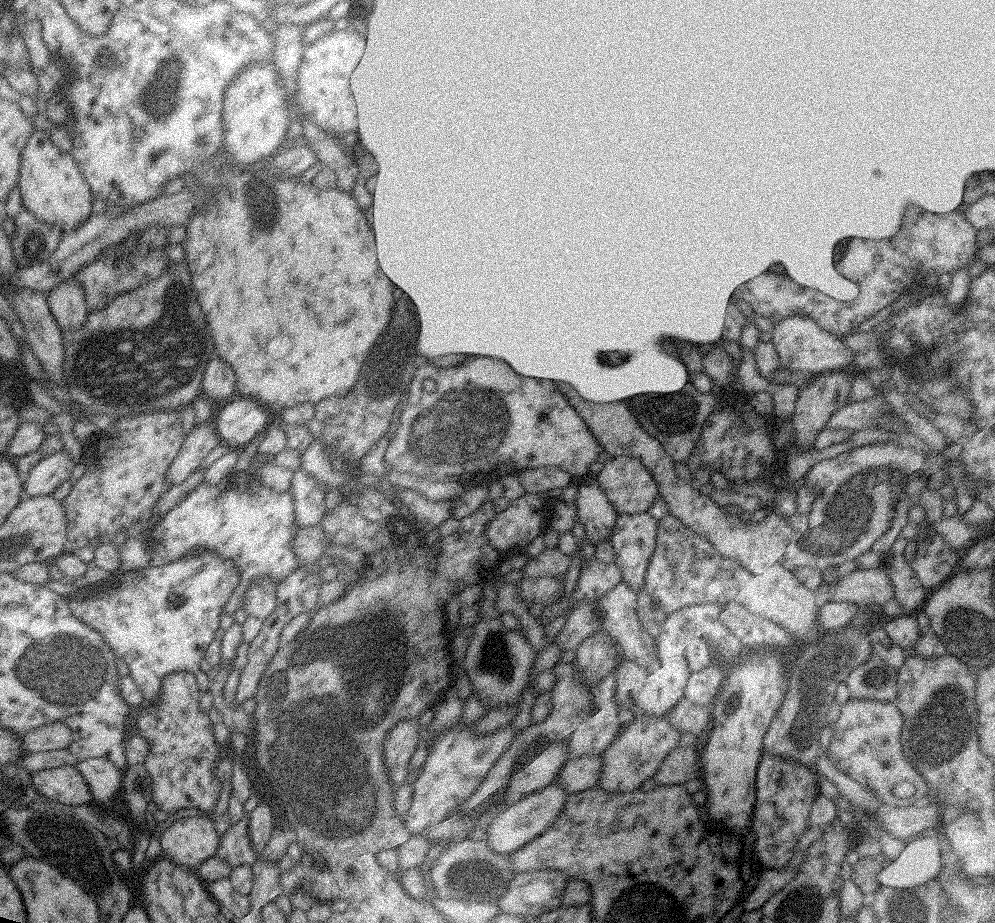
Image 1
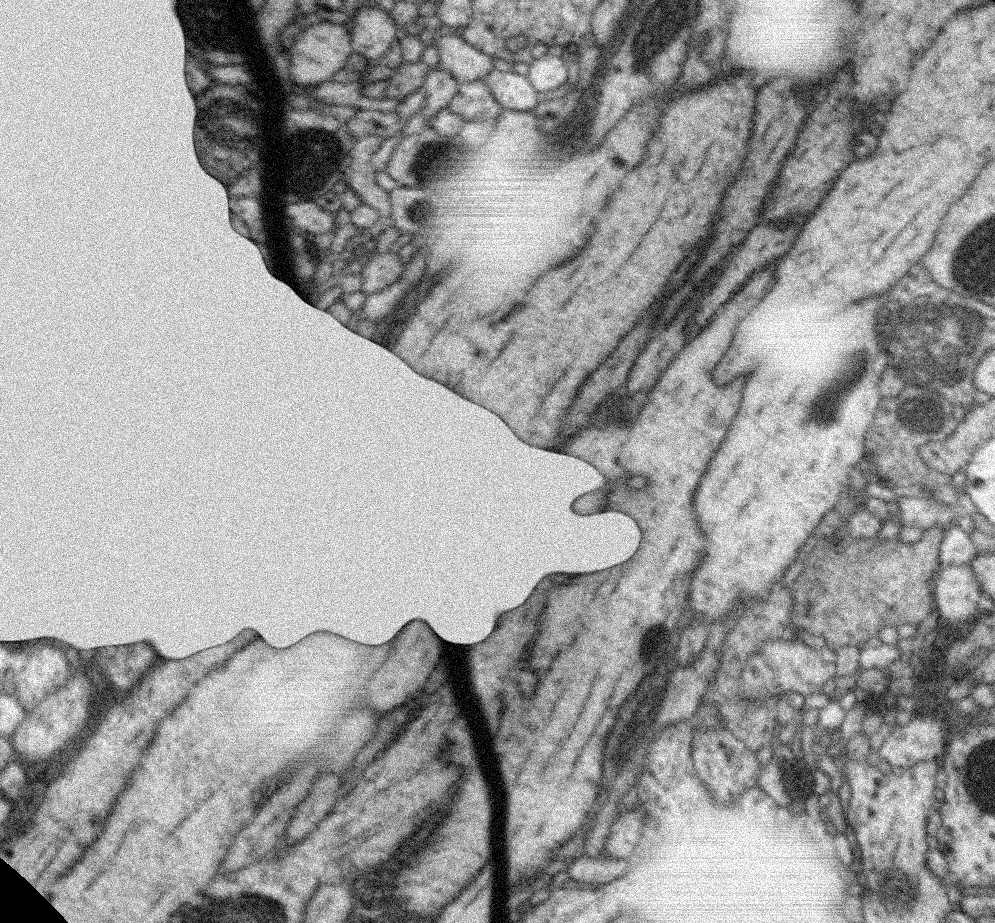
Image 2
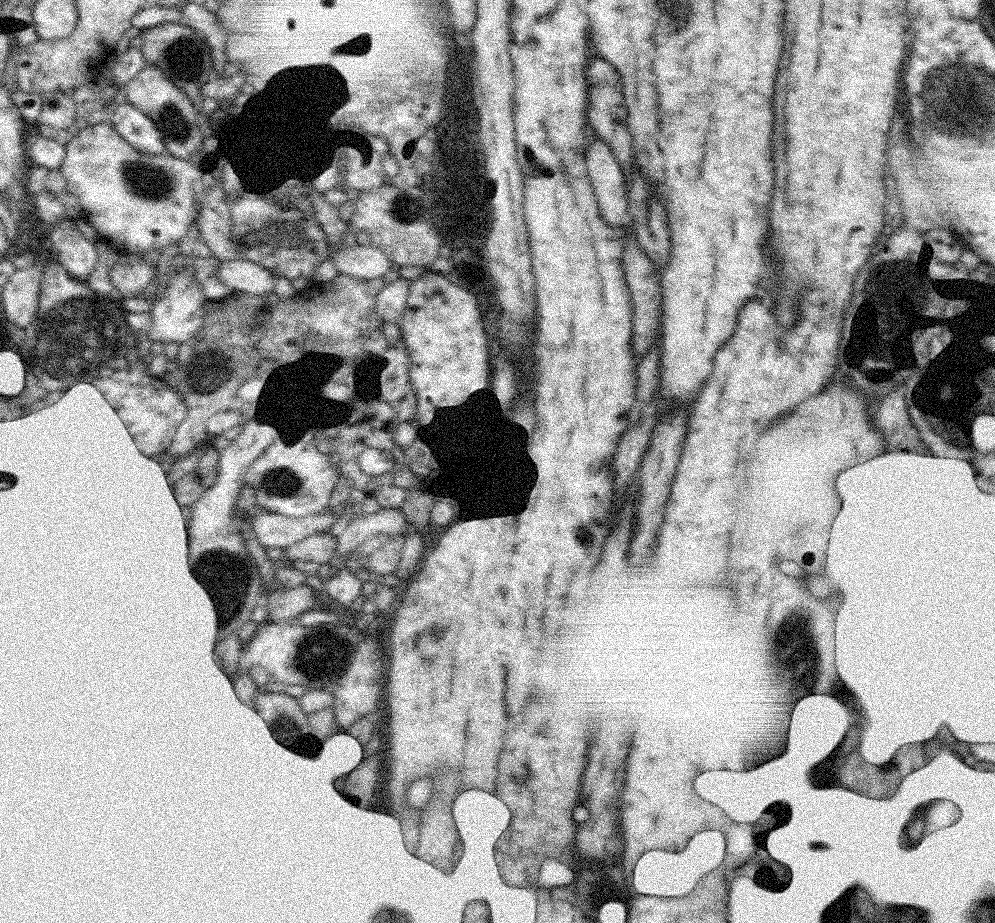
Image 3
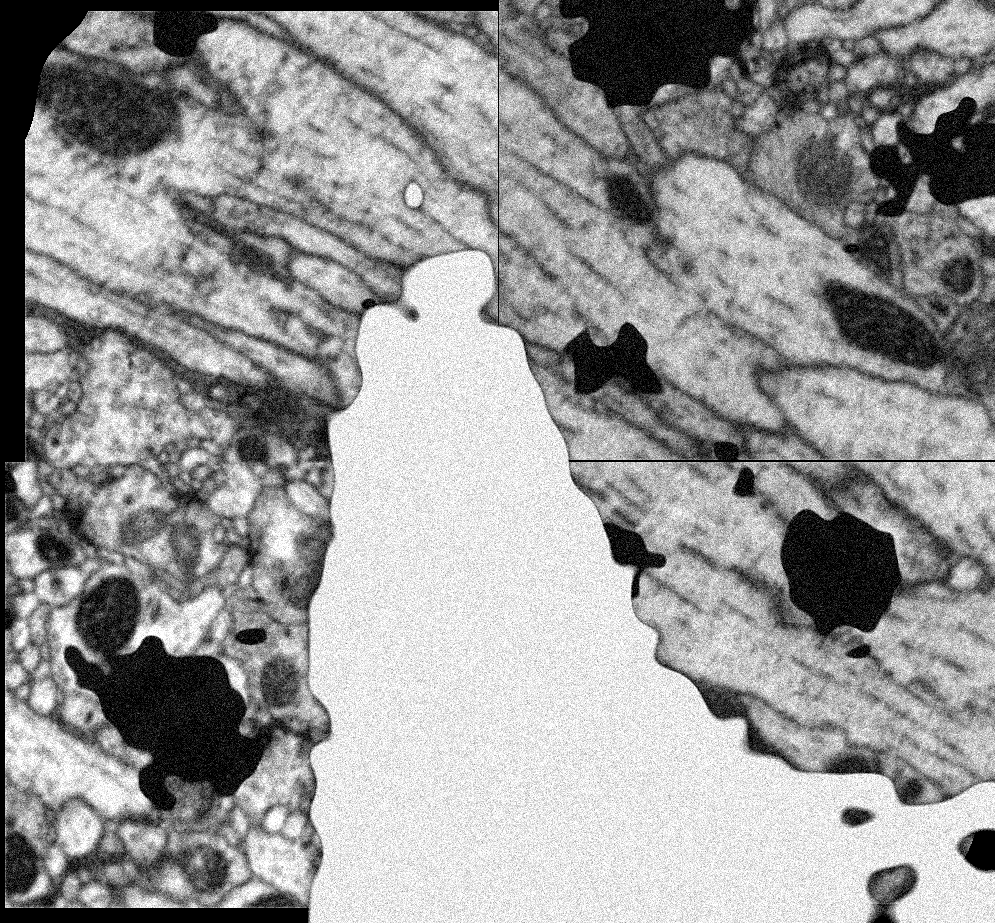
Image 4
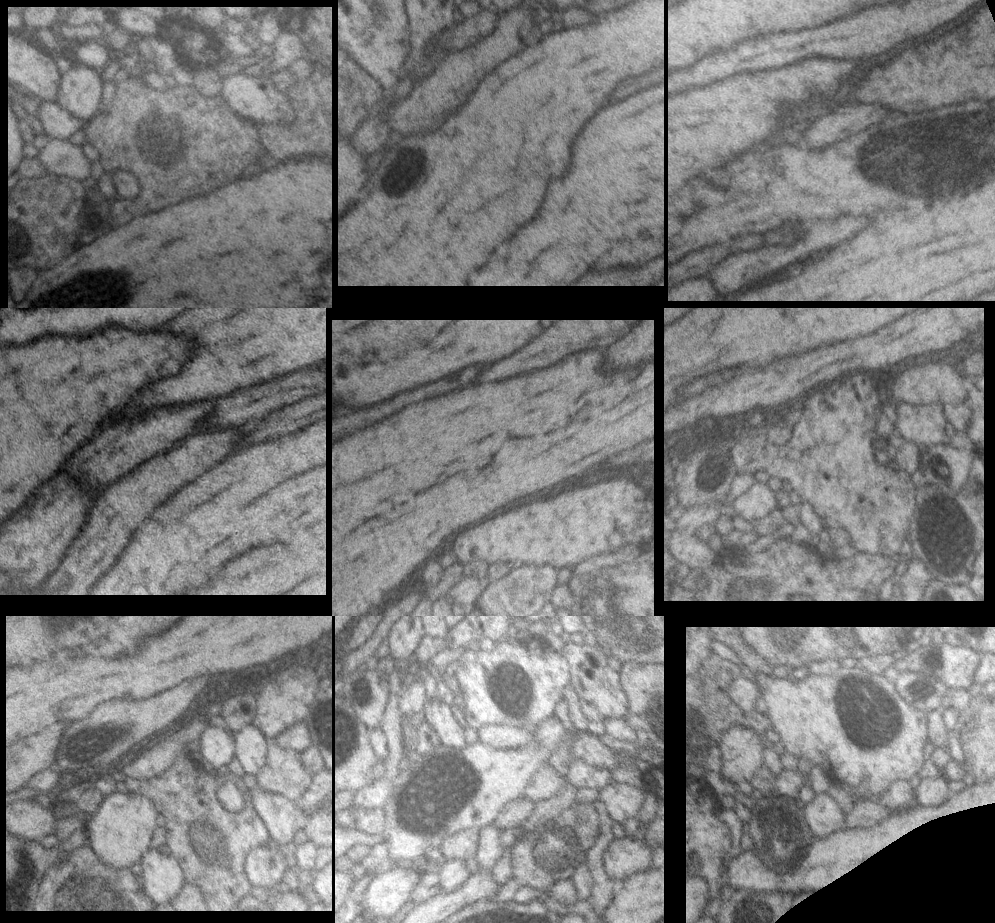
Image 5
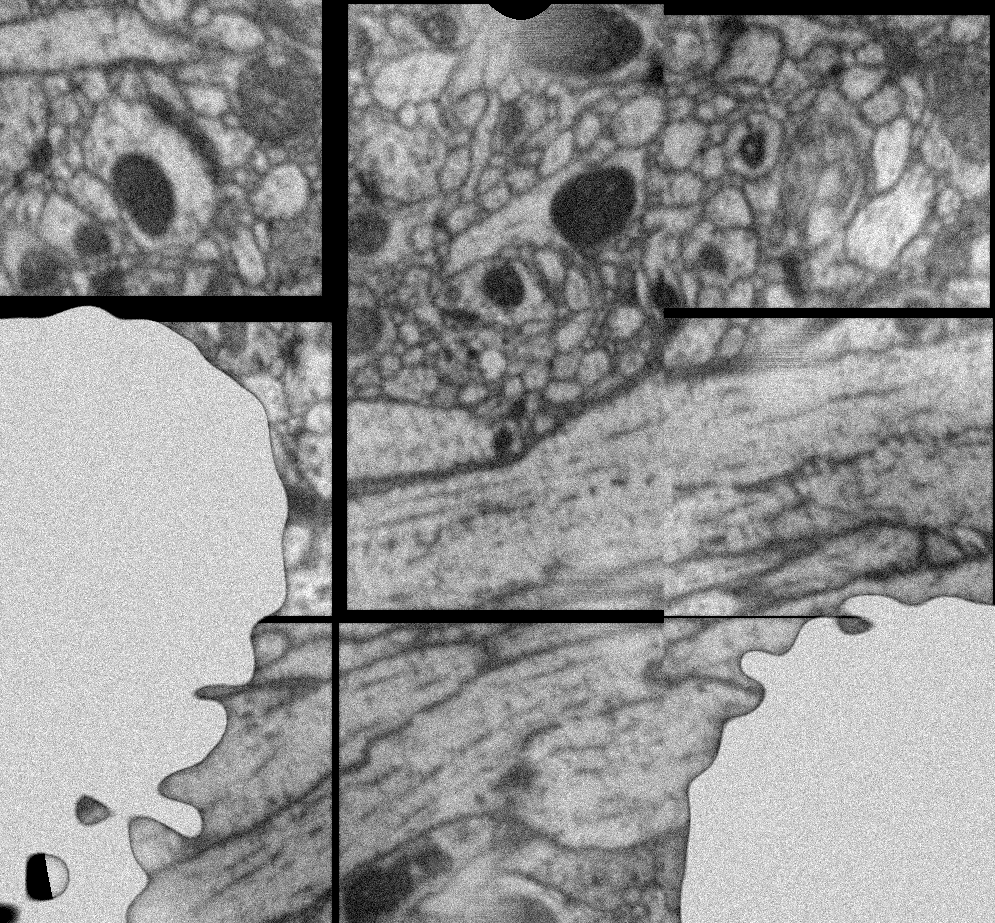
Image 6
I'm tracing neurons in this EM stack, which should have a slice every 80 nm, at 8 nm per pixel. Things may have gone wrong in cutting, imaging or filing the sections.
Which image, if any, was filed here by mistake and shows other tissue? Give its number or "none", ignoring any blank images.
1

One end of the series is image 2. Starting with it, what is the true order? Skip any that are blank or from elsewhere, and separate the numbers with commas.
2, 5, 4, 6, 3

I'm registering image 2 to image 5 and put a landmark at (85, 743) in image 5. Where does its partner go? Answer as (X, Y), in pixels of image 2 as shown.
(679, 3)

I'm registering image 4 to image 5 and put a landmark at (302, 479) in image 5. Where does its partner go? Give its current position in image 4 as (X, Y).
(672, 493)

